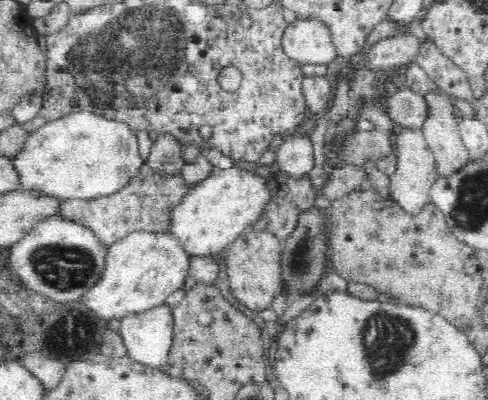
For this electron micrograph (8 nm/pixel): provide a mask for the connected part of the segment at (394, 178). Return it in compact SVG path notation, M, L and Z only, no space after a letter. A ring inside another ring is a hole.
M400 128L395 131L395 135L391 135L391 141L394 141L392 152L396 156L396 171L389 175L390 195L408 213L418 213L424 205L430 202L429 192L440 175L433 152L420 130Z

